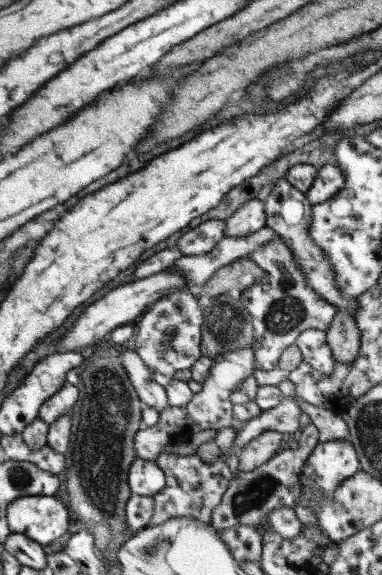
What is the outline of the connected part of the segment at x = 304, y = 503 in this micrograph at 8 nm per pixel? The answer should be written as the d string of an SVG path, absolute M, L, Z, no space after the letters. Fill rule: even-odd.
M348 440L320 442L311 453L301 472L303 491L301 491L301 497L299 497L299 503L297 503L295 509L302 524L305 524L305 526L309 526L309 524L320 526L317 508L321 508L323 498L337 489L345 478L353 477L355 473L358 473L360 466L358 453Z

